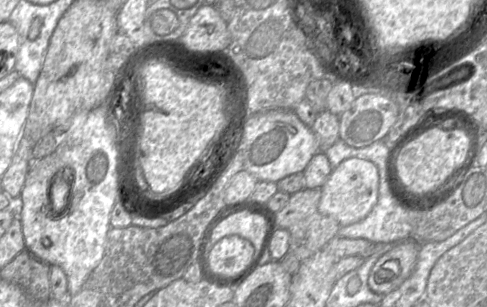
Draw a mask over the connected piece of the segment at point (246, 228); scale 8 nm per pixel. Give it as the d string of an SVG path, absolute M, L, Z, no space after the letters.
M241 211L227 217L214 229L207 252L220 239L230 235L239 235L252 243L253 258L256 257L257 260L264 251L268 233L269 225L262 216Z

